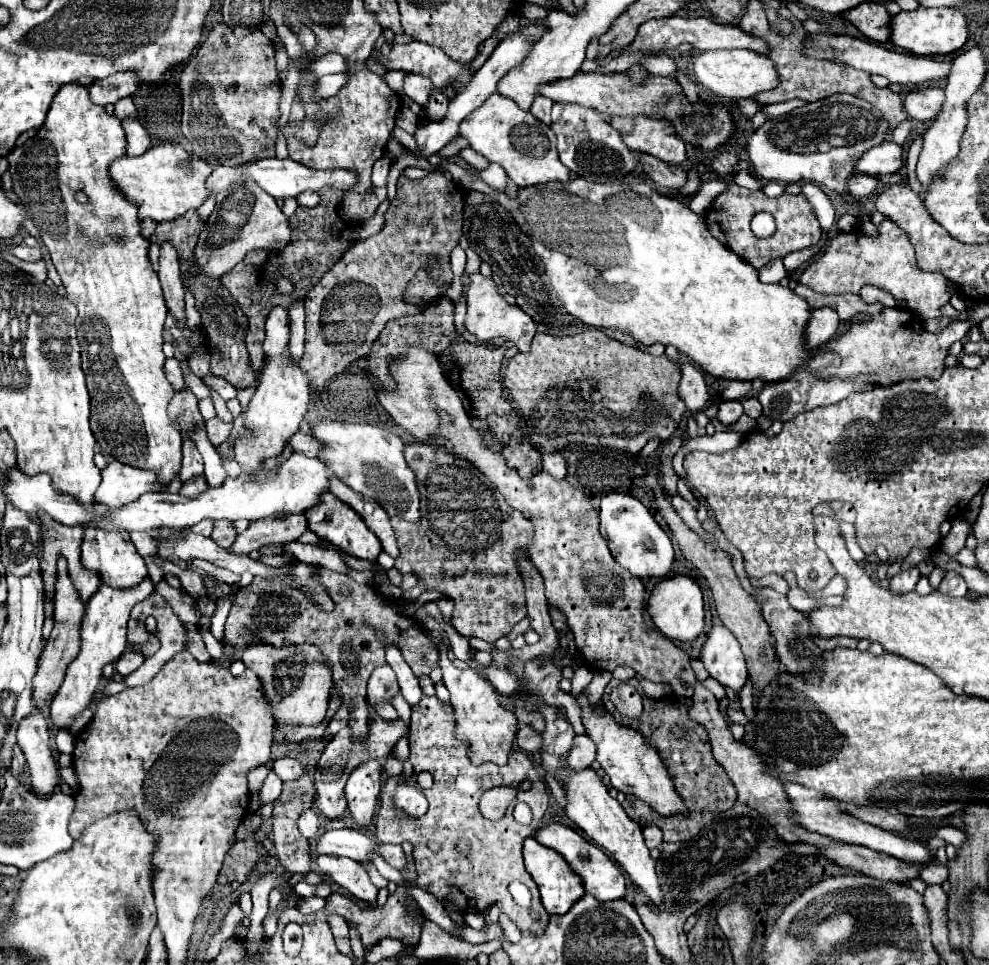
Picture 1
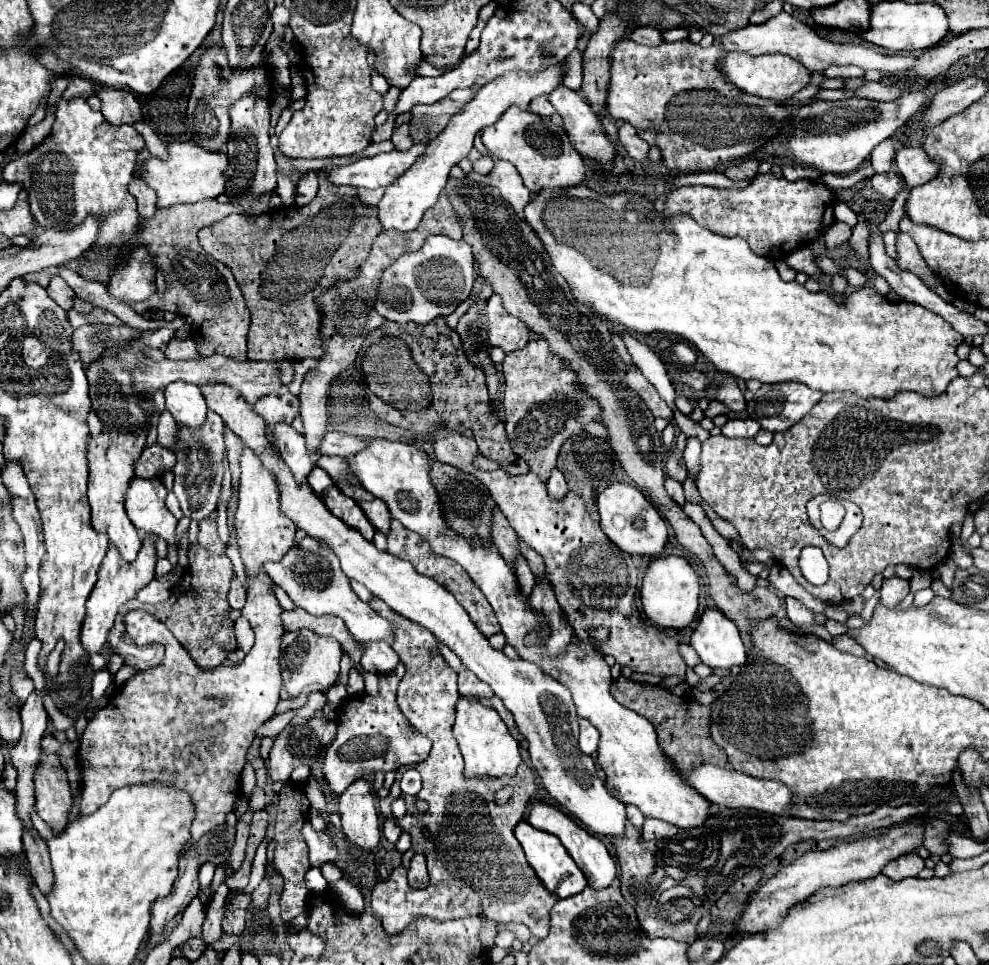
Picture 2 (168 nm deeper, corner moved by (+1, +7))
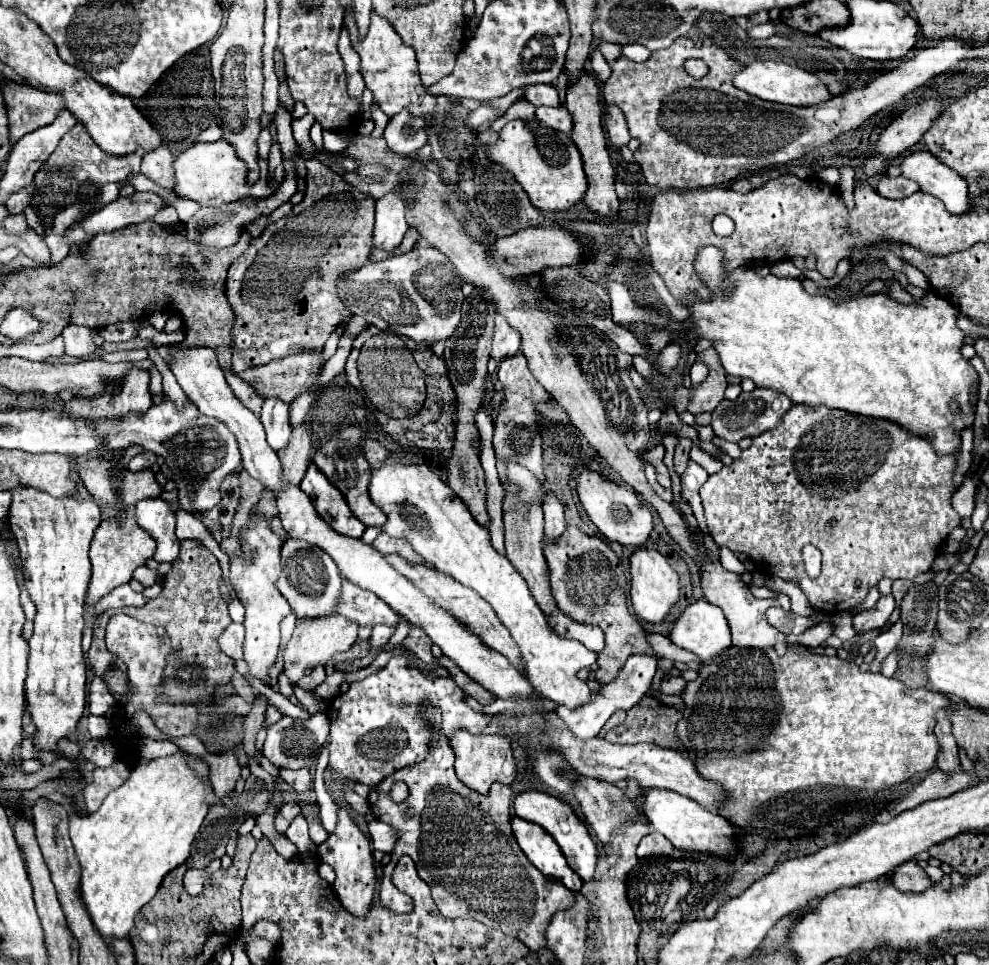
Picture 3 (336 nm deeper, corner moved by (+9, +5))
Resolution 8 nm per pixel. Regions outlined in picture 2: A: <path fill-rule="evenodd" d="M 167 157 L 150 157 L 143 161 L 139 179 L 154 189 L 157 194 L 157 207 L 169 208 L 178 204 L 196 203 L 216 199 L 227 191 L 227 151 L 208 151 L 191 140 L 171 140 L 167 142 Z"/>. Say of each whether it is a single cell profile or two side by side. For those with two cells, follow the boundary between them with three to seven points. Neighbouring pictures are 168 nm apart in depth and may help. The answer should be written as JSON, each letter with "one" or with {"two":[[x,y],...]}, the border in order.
{"A":"one"}

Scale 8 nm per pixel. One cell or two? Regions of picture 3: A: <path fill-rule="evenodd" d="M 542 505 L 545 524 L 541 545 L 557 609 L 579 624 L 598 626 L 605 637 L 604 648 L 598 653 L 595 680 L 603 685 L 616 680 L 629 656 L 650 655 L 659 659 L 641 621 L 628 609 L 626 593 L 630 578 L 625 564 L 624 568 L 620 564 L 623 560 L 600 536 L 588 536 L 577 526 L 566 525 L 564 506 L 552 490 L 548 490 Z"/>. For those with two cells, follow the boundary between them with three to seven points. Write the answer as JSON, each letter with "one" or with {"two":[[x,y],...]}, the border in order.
{"A":{"two":[[566,525],[557,537],[543,539]]}}

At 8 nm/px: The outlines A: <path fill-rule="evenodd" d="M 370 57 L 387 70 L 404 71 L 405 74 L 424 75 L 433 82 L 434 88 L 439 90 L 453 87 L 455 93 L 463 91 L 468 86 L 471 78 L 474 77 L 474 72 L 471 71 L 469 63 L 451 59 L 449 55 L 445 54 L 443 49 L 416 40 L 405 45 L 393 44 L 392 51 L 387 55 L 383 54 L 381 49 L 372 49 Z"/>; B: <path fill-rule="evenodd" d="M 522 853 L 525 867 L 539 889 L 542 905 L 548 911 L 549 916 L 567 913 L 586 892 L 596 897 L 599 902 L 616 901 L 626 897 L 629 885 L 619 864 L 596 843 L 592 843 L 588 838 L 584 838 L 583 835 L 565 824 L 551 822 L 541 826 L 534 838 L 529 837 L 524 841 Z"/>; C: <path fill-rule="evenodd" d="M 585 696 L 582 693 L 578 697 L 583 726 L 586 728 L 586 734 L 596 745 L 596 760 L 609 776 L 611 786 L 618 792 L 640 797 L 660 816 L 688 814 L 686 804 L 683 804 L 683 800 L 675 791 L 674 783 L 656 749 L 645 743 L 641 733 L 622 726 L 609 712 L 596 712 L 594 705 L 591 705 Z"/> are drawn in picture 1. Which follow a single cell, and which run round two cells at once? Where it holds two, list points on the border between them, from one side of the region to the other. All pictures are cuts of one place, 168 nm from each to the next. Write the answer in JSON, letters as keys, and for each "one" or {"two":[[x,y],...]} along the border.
{"A":"one","B":{"two":[[533,838],[544,846],[552,848],[562,857],[580,879],[585,892]]},"C":"one"}

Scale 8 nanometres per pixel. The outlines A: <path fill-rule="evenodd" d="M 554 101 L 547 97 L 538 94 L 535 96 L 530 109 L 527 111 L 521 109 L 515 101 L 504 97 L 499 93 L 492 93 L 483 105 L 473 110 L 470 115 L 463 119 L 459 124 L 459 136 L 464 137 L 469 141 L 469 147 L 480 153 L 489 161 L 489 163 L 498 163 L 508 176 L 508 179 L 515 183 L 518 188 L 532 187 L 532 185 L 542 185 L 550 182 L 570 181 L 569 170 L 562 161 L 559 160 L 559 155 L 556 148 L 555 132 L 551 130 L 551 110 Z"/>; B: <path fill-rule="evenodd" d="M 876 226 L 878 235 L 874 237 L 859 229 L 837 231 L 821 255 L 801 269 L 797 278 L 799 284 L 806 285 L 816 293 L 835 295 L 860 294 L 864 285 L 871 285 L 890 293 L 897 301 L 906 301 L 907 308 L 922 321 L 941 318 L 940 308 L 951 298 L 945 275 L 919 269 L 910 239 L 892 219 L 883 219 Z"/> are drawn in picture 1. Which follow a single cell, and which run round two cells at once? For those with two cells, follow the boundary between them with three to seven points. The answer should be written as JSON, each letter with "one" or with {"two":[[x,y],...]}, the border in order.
{"A":{"two":[[528,109],[534,116],[549,125]]},"B":"one"}

